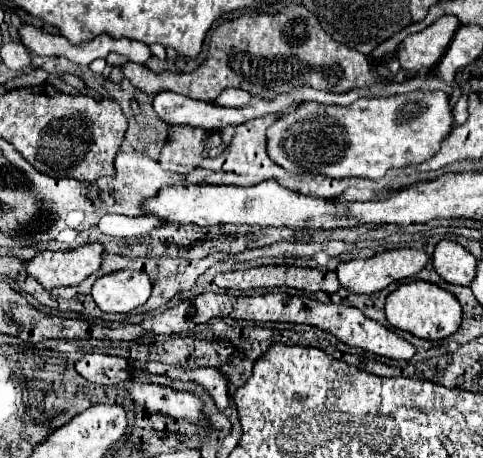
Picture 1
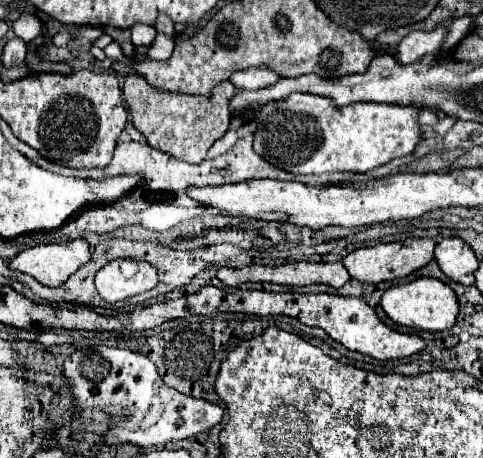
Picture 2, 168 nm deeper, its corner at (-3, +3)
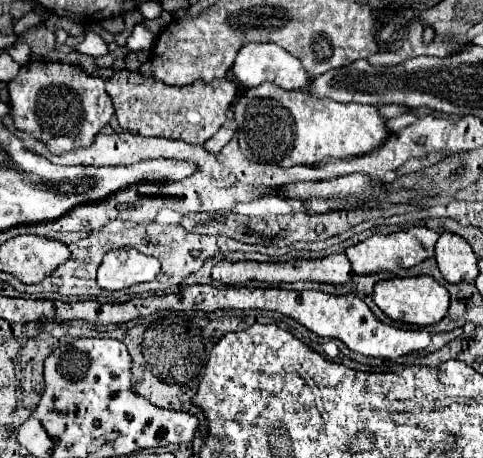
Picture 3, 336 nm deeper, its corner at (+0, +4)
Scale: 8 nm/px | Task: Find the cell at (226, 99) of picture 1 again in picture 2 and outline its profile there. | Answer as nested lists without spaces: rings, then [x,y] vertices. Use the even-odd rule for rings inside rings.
[[[251,67],[251,69],[245,69],[245,71],[235,71],[229,77],[233,87],[239,89],[239,91],[257,91],[257,89],[273,85],[277,79],[279,79],[277,73],[273,73],[269,69],[263,69],[263,67],[261,69]]]

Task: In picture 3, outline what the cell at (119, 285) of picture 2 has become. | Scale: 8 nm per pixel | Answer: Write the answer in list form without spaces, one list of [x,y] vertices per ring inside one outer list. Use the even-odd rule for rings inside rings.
[[[134,248],[110,250],[100,268],[98,284],[106,290],[122,290],[132,284],[150,282],[160,272],[160,262]]]

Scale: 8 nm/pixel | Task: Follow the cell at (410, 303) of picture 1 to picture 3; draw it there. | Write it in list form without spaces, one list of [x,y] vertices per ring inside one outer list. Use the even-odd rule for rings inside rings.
[[[416,276],[416,278],[390,278],[380,280],[374,286],[374,302],[376,306],[392,320],[416,324],[416,326],[428,326],[440,322],[450,306],[450,294],[442,284],[438,284],[430,276]]]

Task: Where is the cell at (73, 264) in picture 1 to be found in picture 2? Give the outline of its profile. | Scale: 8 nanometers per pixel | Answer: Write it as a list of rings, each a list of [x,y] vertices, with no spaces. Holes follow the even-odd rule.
[[[73,239],[61,245],[35,245],[11,259],[11,267],[35,277],[41,285],[57,287],[91,259],[91,247],[85,239]]]

